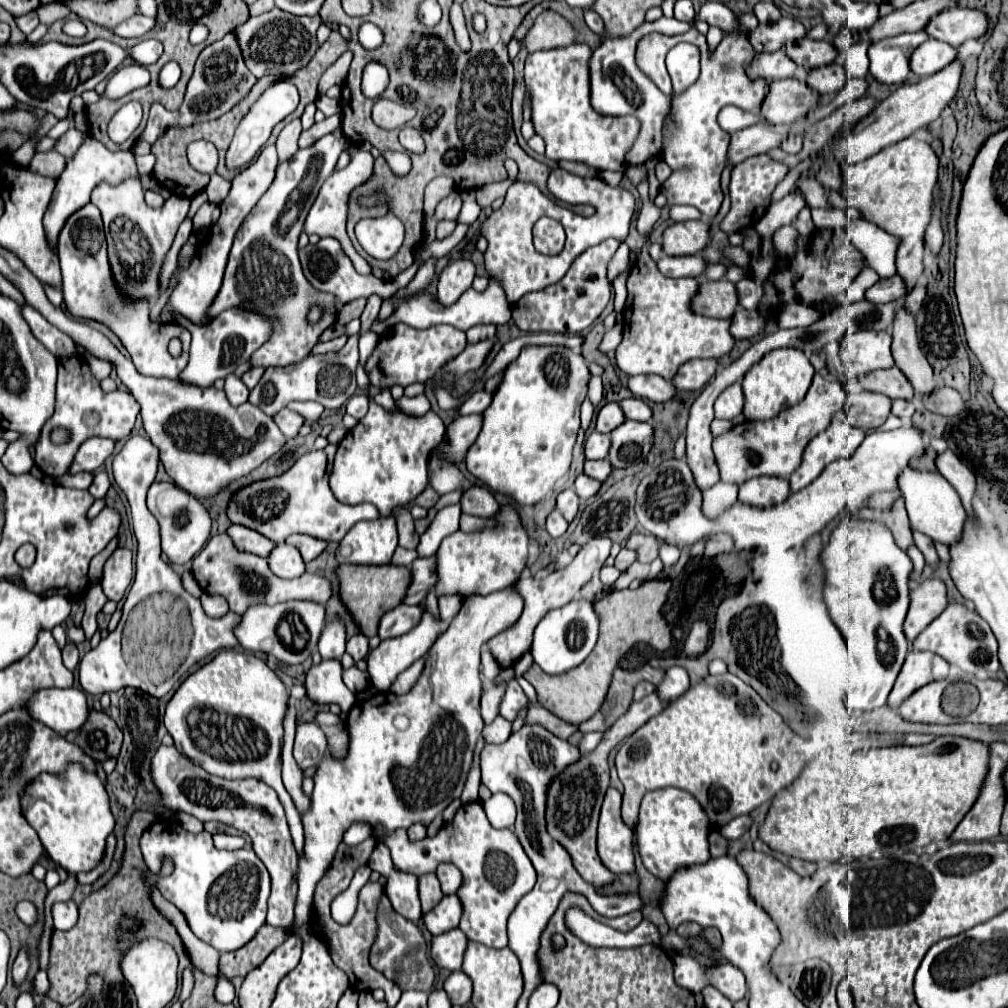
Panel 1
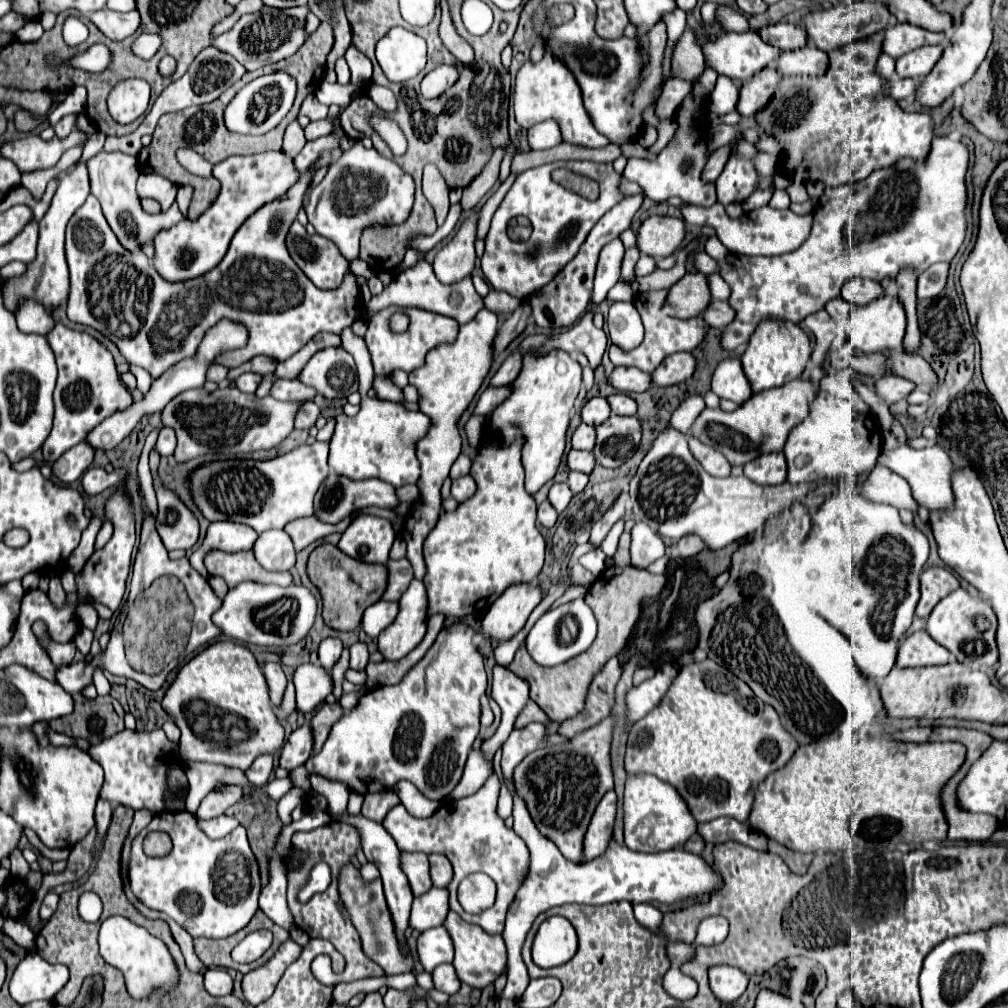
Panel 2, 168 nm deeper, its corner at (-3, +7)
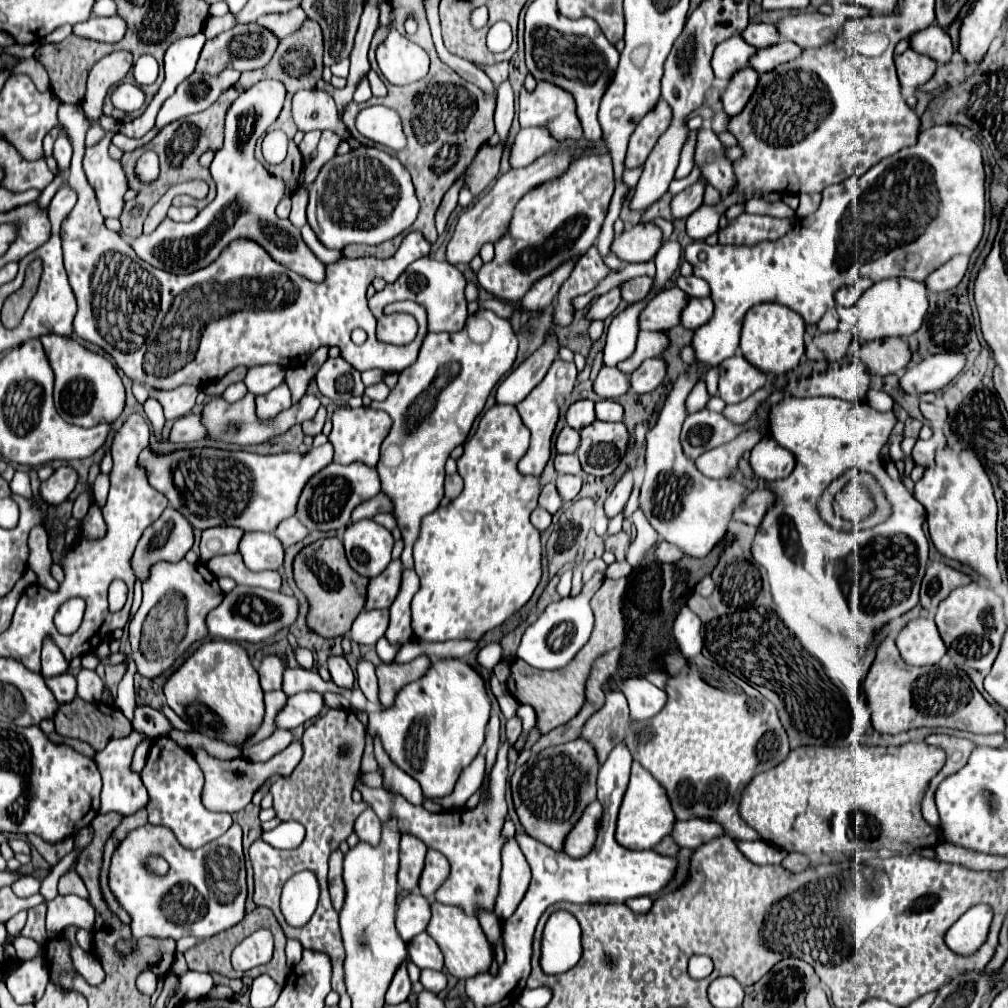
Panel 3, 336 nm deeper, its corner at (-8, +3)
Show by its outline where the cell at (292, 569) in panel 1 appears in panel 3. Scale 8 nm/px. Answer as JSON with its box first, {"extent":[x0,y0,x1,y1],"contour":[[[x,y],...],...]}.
{"extent":[239,532,285,572],"contour":[[[247,532],[239,548],[245,564],[253,572],[261,570],[279,570],[283,566],[285,548],[275,534],[265,532]]]}

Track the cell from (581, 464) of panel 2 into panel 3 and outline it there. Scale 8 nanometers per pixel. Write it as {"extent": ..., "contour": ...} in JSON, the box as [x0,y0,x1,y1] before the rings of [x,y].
{"extent":[555,454,581,474],"contour":[[[557,454],[555,456],[555,470],[559,474],[581,474],[581,462],[575,454]]]}

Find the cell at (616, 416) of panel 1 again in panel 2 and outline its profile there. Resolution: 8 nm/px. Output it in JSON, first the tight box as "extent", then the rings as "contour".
{"extent":[580,398,610,426],"contour":[[[590,398],[584,406],[582,406],[582,412],[580,412],[580,418],[584,424],[590,424],[590,426],[596,426],[596,424],[602,424],[606,418],[610,416],[610,406],[606,402],[606,398]]]}

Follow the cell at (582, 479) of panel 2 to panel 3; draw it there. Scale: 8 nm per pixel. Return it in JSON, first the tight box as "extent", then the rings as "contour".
{"extent":[557,476,583,500],"contour":[[[559,476],[557,478],[557,490],[563,500],[573,500],[583,486],[581,476]]]}

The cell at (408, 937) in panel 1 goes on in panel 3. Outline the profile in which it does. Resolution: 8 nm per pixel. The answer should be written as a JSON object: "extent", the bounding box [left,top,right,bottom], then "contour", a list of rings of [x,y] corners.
{"extent":[329,852,345,912],"contour":[[[333,852],[333,858],[329,858],[329,892],[331,902],[337,912],[341,912],[345,904],[345,884],[343,884],[343,854]]]}

